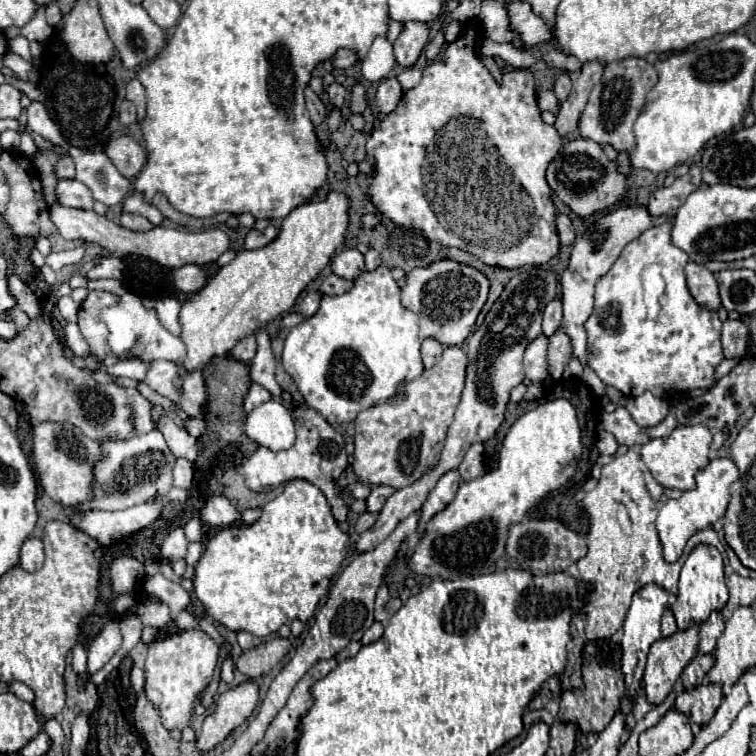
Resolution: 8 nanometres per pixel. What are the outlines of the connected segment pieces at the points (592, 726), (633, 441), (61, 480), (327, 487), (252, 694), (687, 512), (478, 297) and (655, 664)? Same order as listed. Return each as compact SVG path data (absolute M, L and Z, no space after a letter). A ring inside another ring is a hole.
M611 639L589 641L581 653L581 677L583 687L563 691L559 719L563 723L575 723L585 733L601 733L617 713L621 697L625 693L625 681L621 671L621 647Z
M617 407L613 413L603 413L601 415L601 423L599 427L609 431L619 445L627 445L627 447L633 447L633 445L643 445L647 443L647 439L655 439L655 437L667 437L671 435L671 431L677 427L677 419L675 419L675 413L671 411L663 423L655 425L655 427L639 427L631 415L627 413L625 407Z
M45 421L33 427L33 461L35 469L43 487L43 493L49 495L55 503L65 507L77 507L89 499L91 495L91 467L95 459L99 459L99 443L85 437L75 425L71 423L53 423Z
M305 403L295 407L293 419L295 419L295 433L297 433L293 447L287 451L271 451L259 447L243 465L245 485L251 491L265 491L269 487L277 487L291 479L307 479L323 491L323 495L331 505L333 517L337 519L337 523L343 523L347 517L347 507L337 489L337 479L347 469L347 453L345 453L343 437L323 419L323 415L319 415L315 409L311 409Z
M245 681L227 689L217 699L217 709L205 717L201 733L197 737L199 751L211 751L219 745L235 727L239 727L253 713L259 699L259 685Z
M715 457L695 473L695 489L683 491L679 499L669 499L665 505L661 505L657 515L657 531L663 543L663 555L669 563L681 557L685 543L691 535L695 535L695 531L711 527L719 517L725 515L725 509L729 505L729 485L735 479L739 479L737 465L727 457Z
M443 259L431 267L421 267L407 273L407 285L401 289L401 299L407 309L419 315L421 339L431 337L443 345L461 345L471 333L471 327L475 325L475 319L487 301L487 293L489 283L483 273L475 271L473 267Z
M691 623L685 631L677 631L669 637L657 639L647 655L647 667L643 675L645 693L649 703L659 705L673 689L685 665L697 655L699 625Z

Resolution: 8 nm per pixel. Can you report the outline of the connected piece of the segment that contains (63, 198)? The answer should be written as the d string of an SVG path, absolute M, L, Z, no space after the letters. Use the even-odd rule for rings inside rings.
M61 179L57 185L57 199L65 207L93 209L91 191L77 179Z

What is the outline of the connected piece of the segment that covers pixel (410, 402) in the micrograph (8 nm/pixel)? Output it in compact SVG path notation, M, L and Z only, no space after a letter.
M445 347L441 361L419 377L399 385L397 395L361 411L355 419L355 475L369 485L407 487L439 461L445 435L465 383L467 355L461 347Z

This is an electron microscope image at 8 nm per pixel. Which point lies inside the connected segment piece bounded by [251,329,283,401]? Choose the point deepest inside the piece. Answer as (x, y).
(263, 367)

